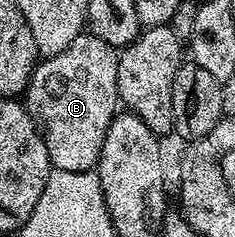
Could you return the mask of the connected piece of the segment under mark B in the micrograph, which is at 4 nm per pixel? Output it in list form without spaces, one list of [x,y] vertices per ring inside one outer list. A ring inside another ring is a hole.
[[[82,33],[65,51],[42,58],[35,66],[23,102],[39,126],[54,170],[90,172],[98,164],[105,135],[119,111],[118,62],[116,46]]]

